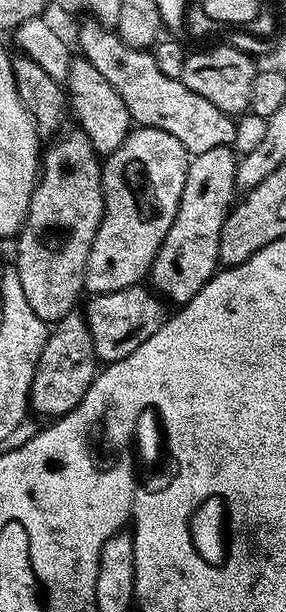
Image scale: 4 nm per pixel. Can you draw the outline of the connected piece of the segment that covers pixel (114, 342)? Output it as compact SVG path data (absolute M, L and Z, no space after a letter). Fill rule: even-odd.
M143 283L126 290L114 290L110 294L93 295L91 299L88 308L83 309L84 321L88 324L90 338L94 338L96 359L105 365L130 358L130 354L134 354L134 350L138 350L138 346L142 346L150 334L157 332L166 319L165 301Z

